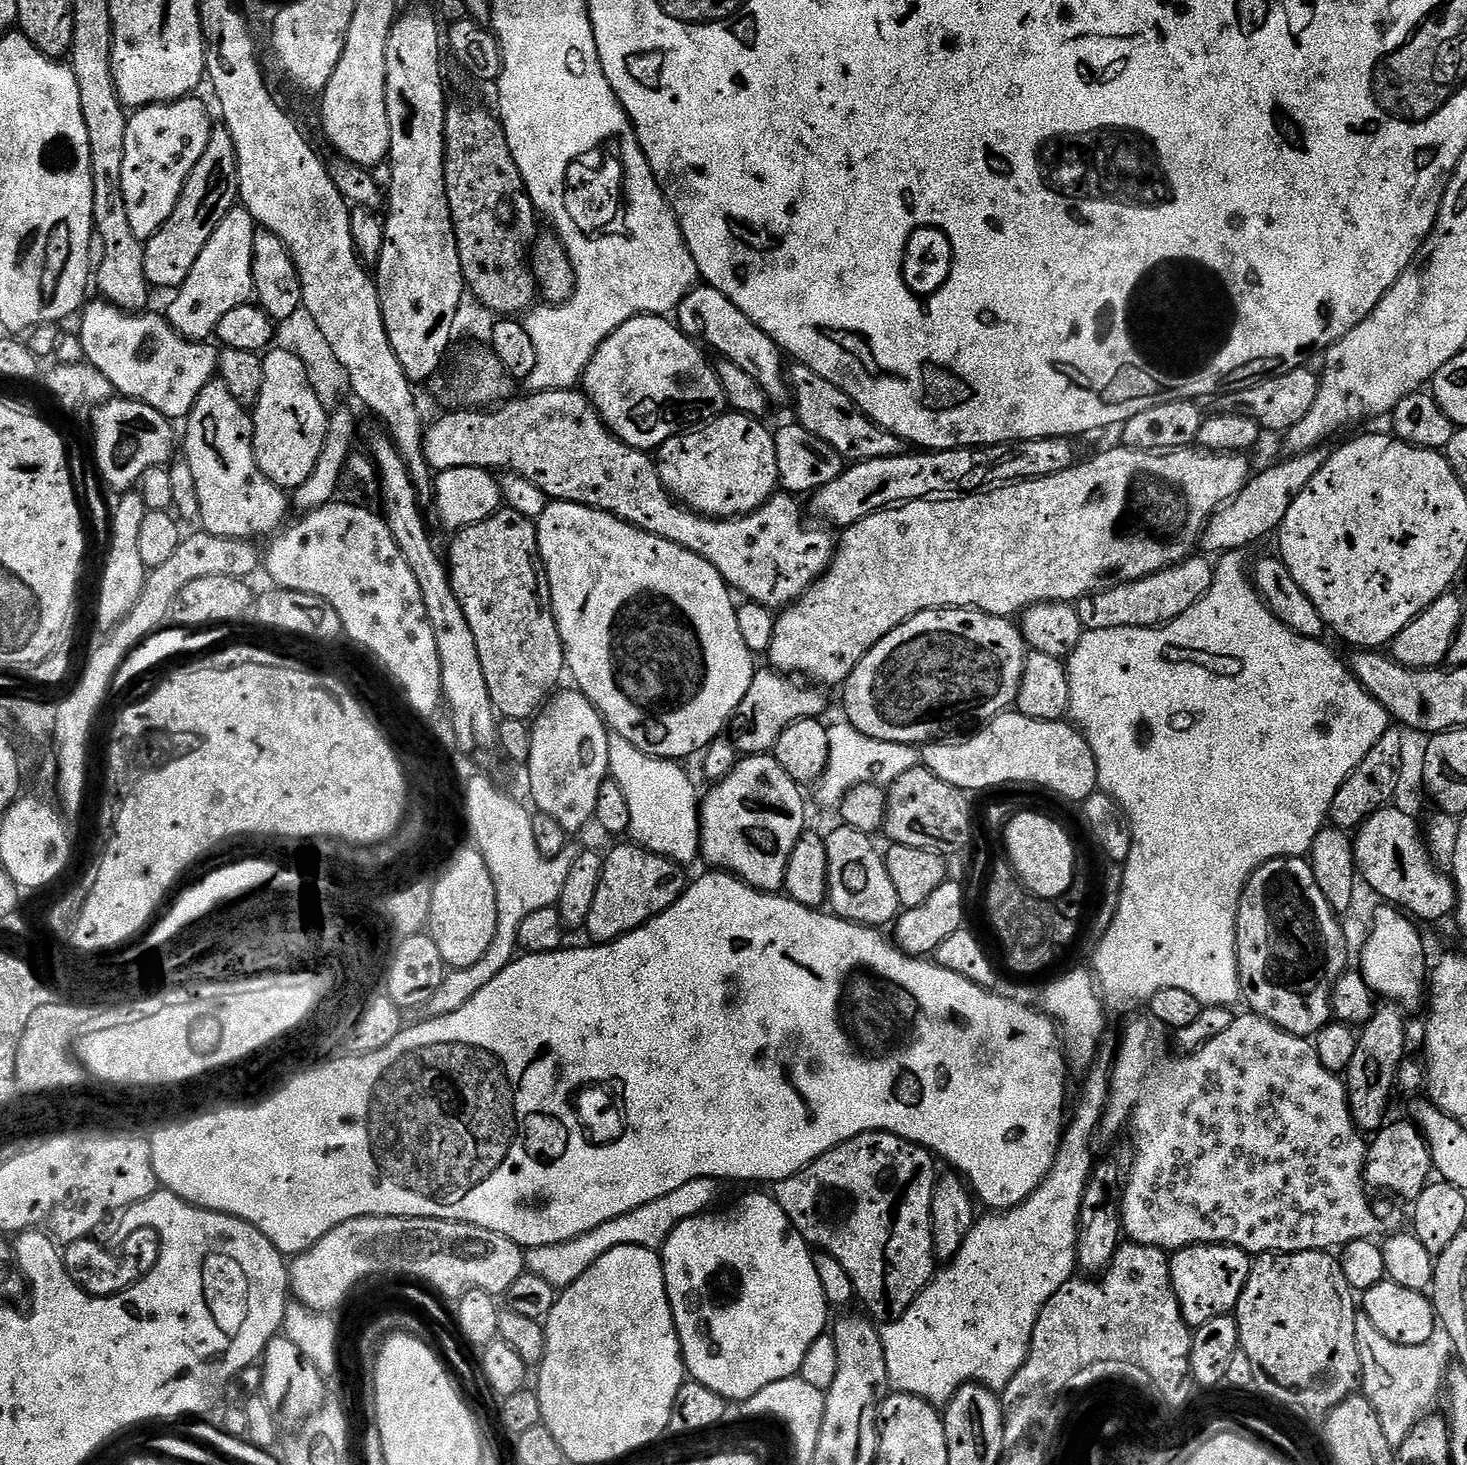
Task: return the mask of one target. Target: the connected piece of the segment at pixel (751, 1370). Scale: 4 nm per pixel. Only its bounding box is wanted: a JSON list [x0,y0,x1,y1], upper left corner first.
[662,1192,838,1402]

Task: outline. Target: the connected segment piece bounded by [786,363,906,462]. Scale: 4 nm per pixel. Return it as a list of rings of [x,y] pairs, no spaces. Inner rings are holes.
[[[793,363],[791,367],[787,369],[786,379],[791,399],[794,402],[796,399],[795,419],[810,430],[810,434],[822,438],[822,442],[830,442],[830,446],[834,446],[834,450],[838,450],[838,454],[842,454],[848,462],[905,455],[905,440],[875,424],[842,389],[834,386],[834,382],[826,382],[822,374],[814,374],[814,370],[804,364]]]

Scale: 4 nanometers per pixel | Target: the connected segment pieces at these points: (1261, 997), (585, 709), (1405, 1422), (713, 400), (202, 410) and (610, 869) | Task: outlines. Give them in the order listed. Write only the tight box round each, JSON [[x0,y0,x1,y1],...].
[[1236,856,1350,1038],[526,691,610,834],[1356,1314,1446,1446],[582,316,729,448],[183,378,290,541],[586,842,685,944]]

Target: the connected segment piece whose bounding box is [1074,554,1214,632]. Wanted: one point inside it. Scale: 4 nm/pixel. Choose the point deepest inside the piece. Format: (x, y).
(1154, 601)

